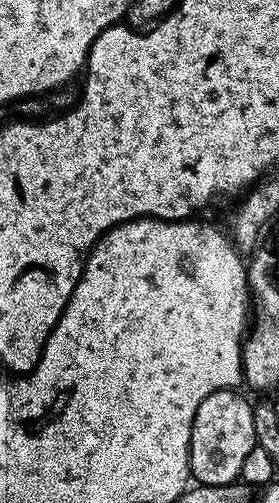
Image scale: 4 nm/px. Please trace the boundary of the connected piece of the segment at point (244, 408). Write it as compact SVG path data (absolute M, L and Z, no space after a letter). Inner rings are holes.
M237 390L217 391L204 401L200 401L200 409L196 409L196 417L190 426L190 473L201 485L228 485L241 476L244 461L248 453L256 446L256 425L251 400L237 395Z

